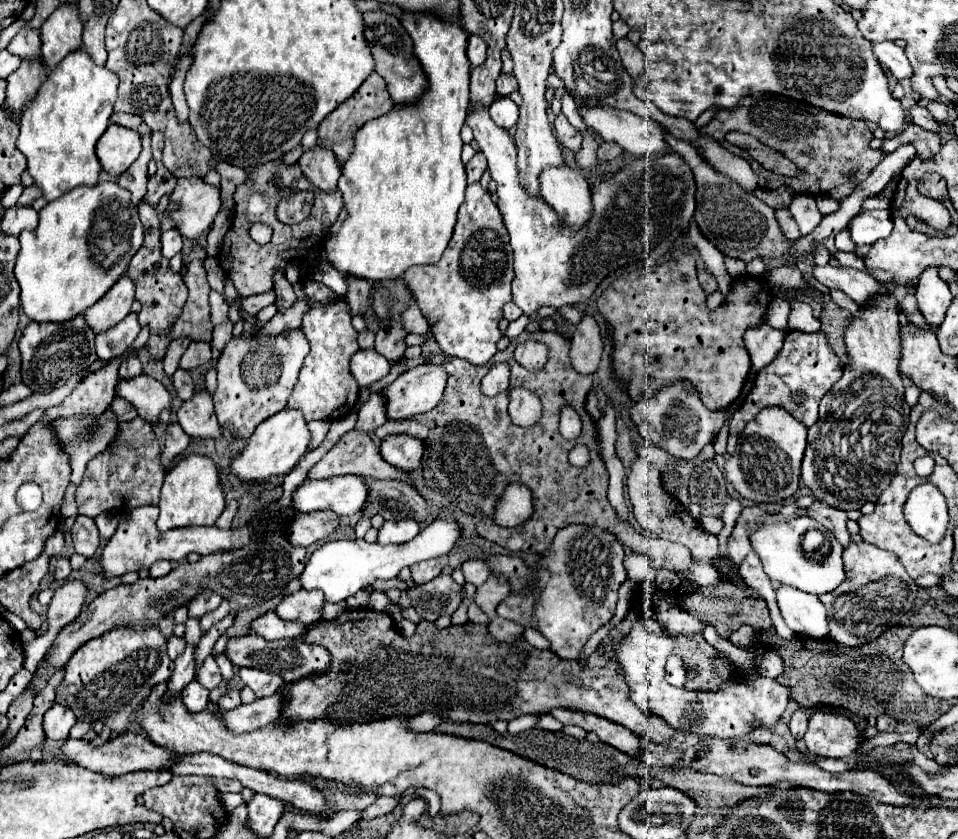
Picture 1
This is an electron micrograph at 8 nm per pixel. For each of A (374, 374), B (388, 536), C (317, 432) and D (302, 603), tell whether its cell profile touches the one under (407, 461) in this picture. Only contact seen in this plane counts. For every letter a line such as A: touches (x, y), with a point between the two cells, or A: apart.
A: apart
B: apart
C: apart
D: apart

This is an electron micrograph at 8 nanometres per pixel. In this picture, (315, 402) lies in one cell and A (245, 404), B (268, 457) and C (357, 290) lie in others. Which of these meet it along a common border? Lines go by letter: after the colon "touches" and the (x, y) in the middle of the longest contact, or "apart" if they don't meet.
A: touches (302, 363)
B: touches (299, 411)
C: touches (347, 305)

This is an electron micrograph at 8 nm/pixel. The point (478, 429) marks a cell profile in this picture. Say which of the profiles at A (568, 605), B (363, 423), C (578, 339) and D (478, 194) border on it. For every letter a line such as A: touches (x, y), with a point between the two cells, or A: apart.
A: touches (586, 526)
B: touches (380, 425)
C: touches (571, 362)
D: touches (437, 341)

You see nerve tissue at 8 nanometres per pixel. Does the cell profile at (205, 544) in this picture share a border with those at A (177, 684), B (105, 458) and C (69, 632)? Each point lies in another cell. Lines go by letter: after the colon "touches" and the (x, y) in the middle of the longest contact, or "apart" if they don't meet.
A: apart
B: touches (138, 507)
C: touches (233, 548)

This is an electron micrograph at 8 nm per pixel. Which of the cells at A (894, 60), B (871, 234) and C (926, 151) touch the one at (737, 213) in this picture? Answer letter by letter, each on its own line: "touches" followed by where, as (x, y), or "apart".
A: apart
B: touches (852, 217)
C: touches (901, 145)

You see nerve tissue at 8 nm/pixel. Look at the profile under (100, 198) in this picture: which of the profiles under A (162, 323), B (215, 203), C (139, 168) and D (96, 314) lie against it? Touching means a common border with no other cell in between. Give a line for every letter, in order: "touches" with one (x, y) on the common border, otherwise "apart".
A: touches (143, 237)
B: apart
C: touches (129, 192)
D: touches (105, 294)

